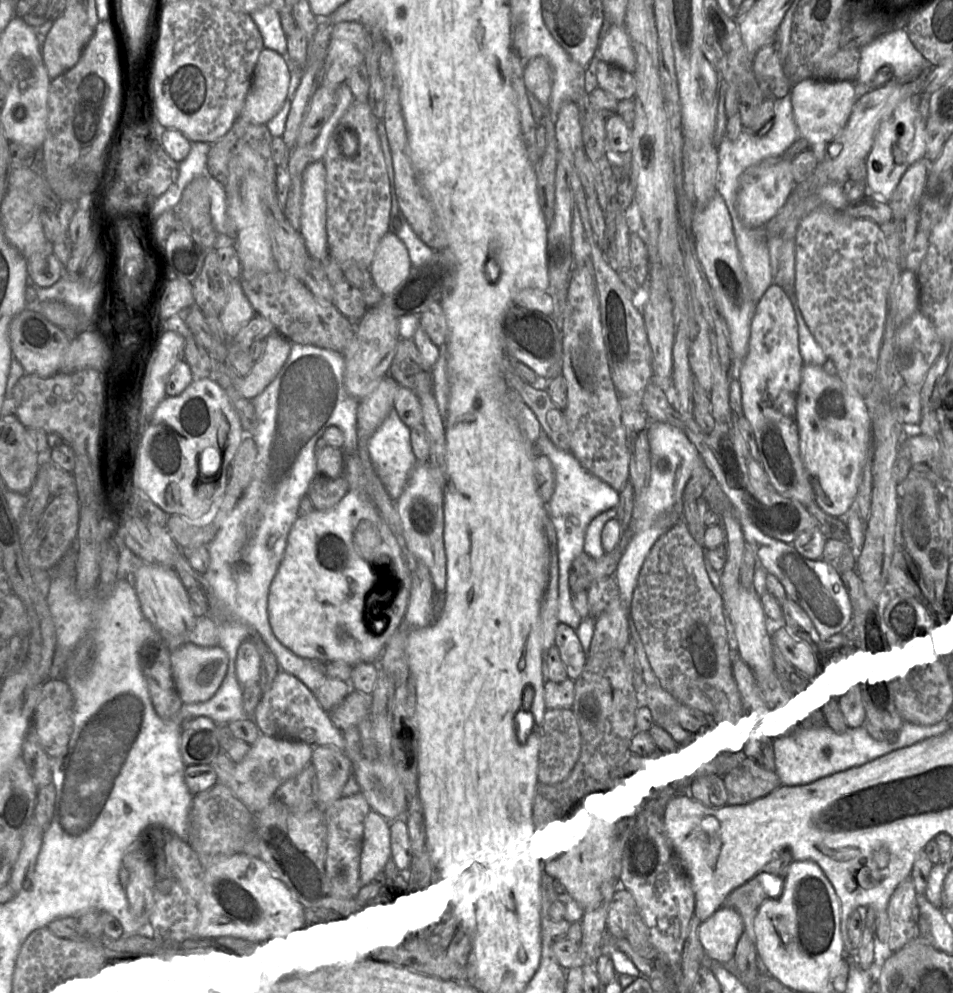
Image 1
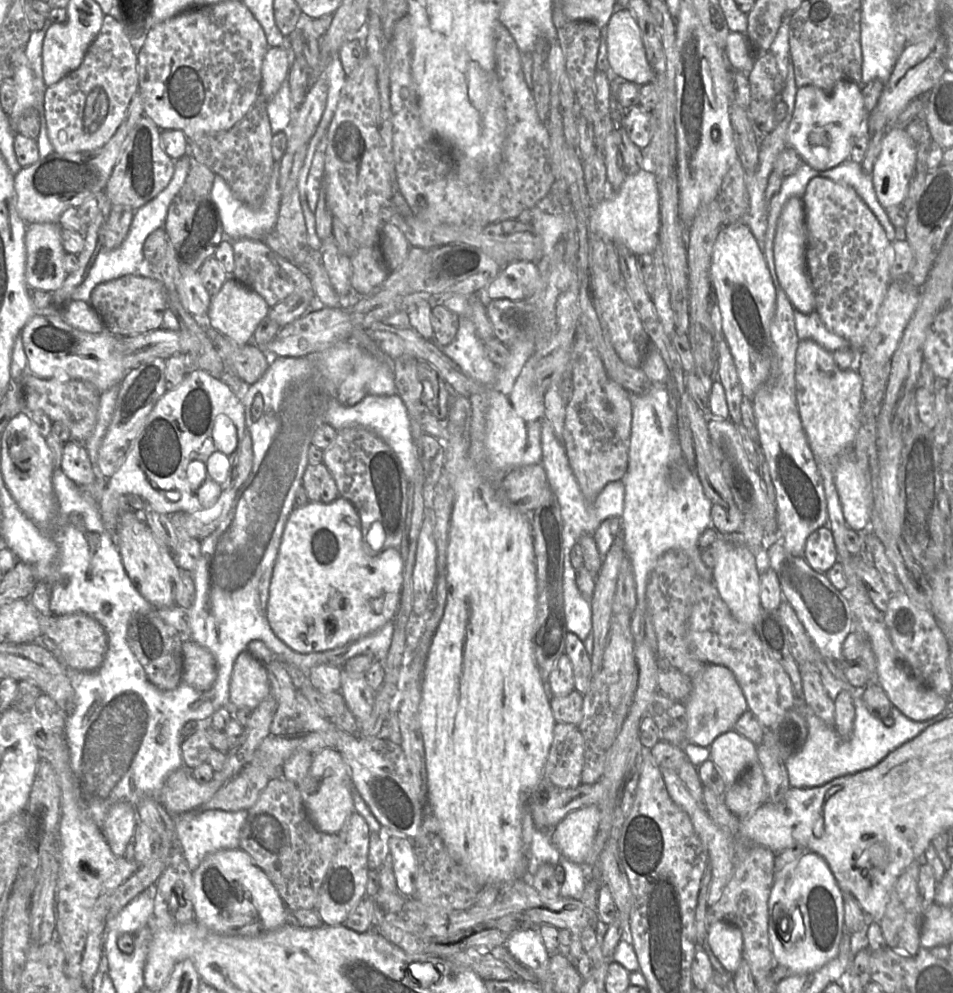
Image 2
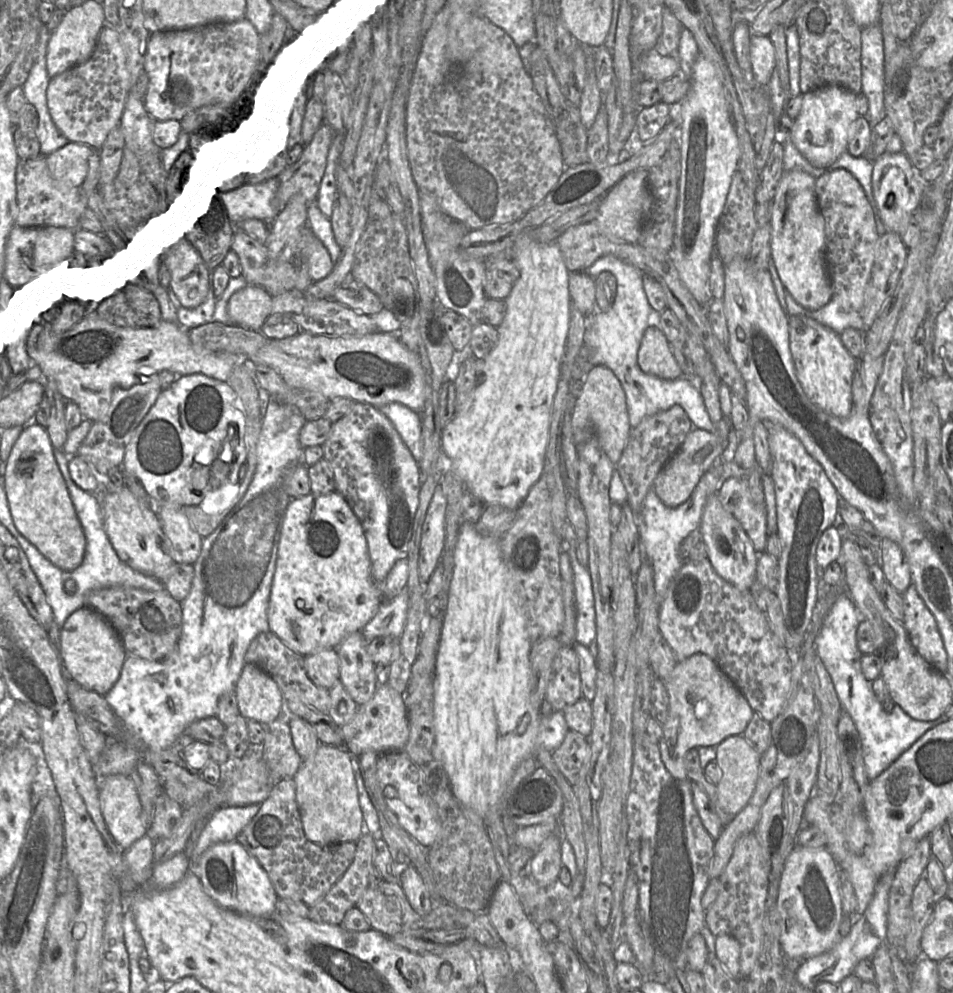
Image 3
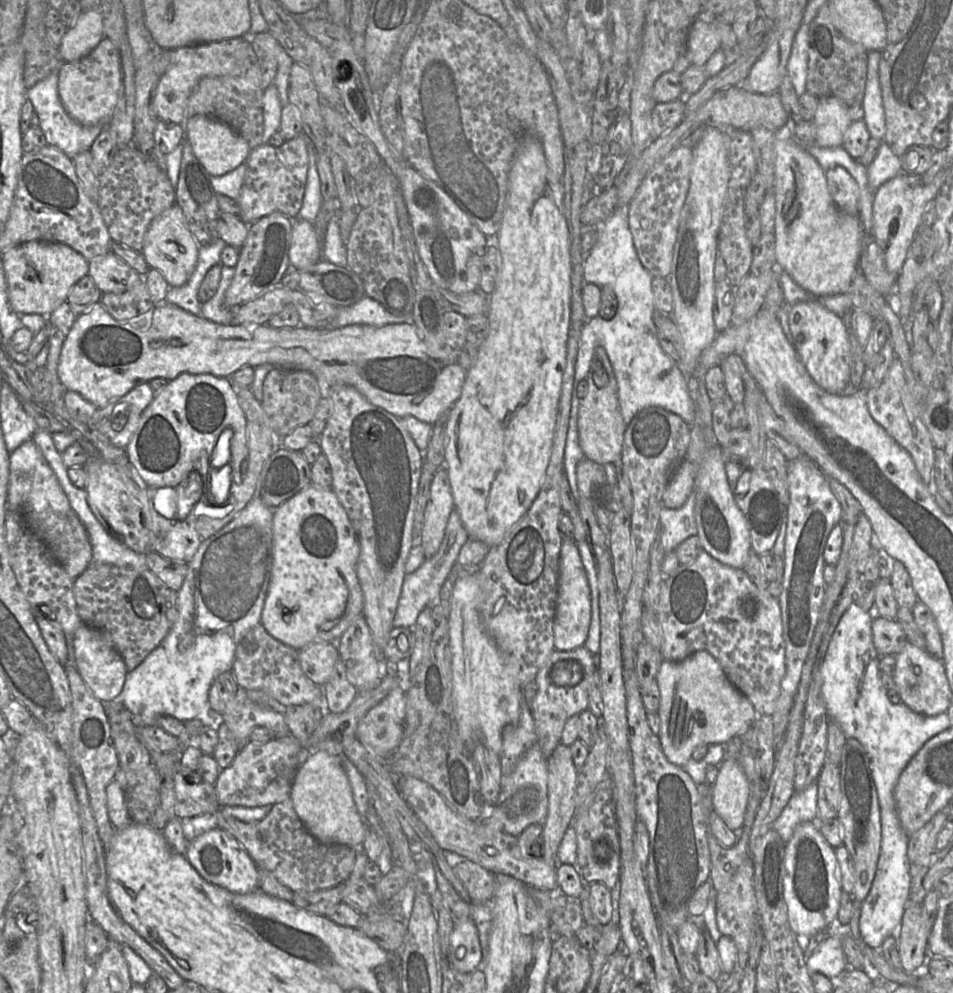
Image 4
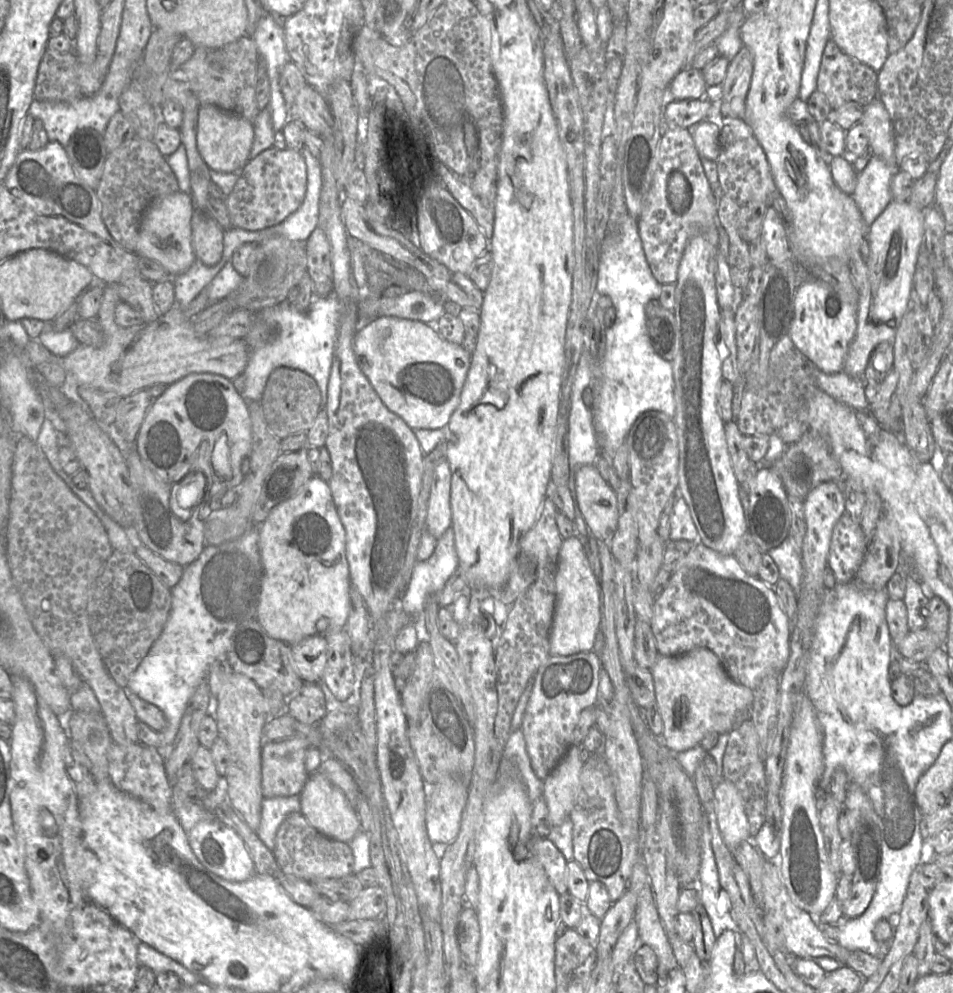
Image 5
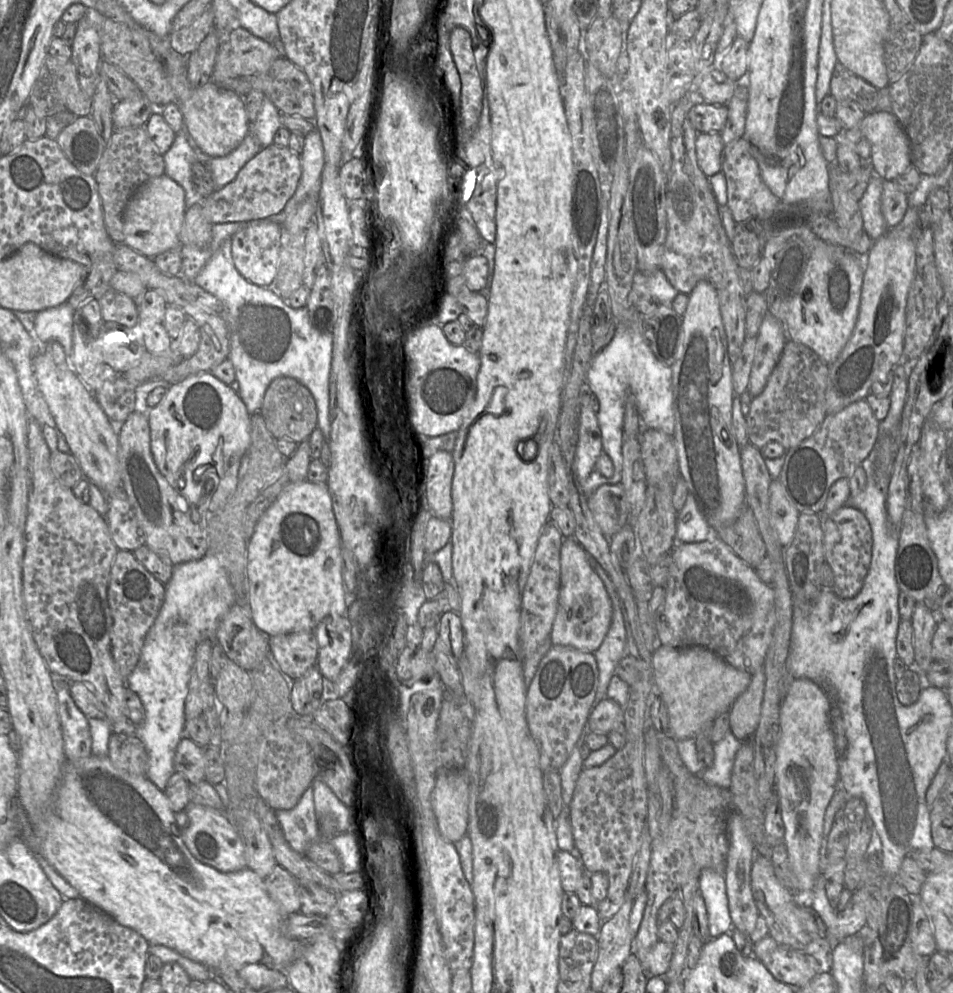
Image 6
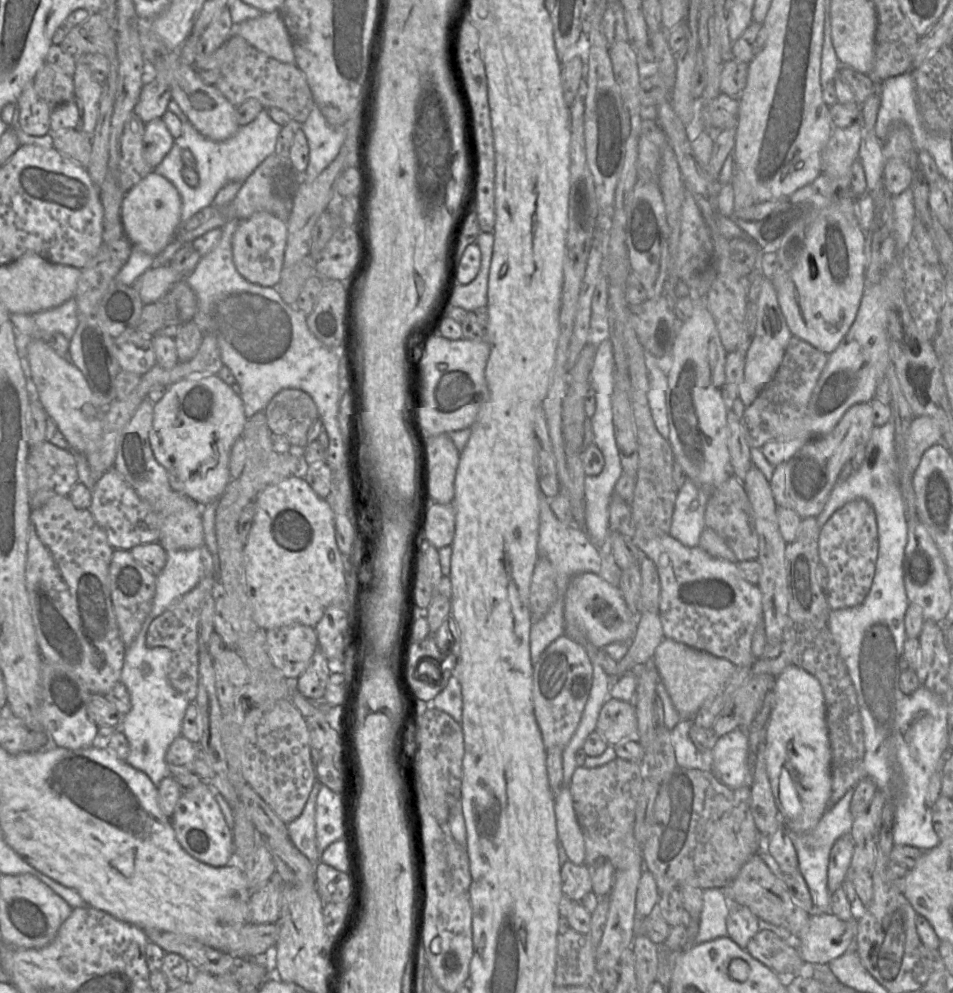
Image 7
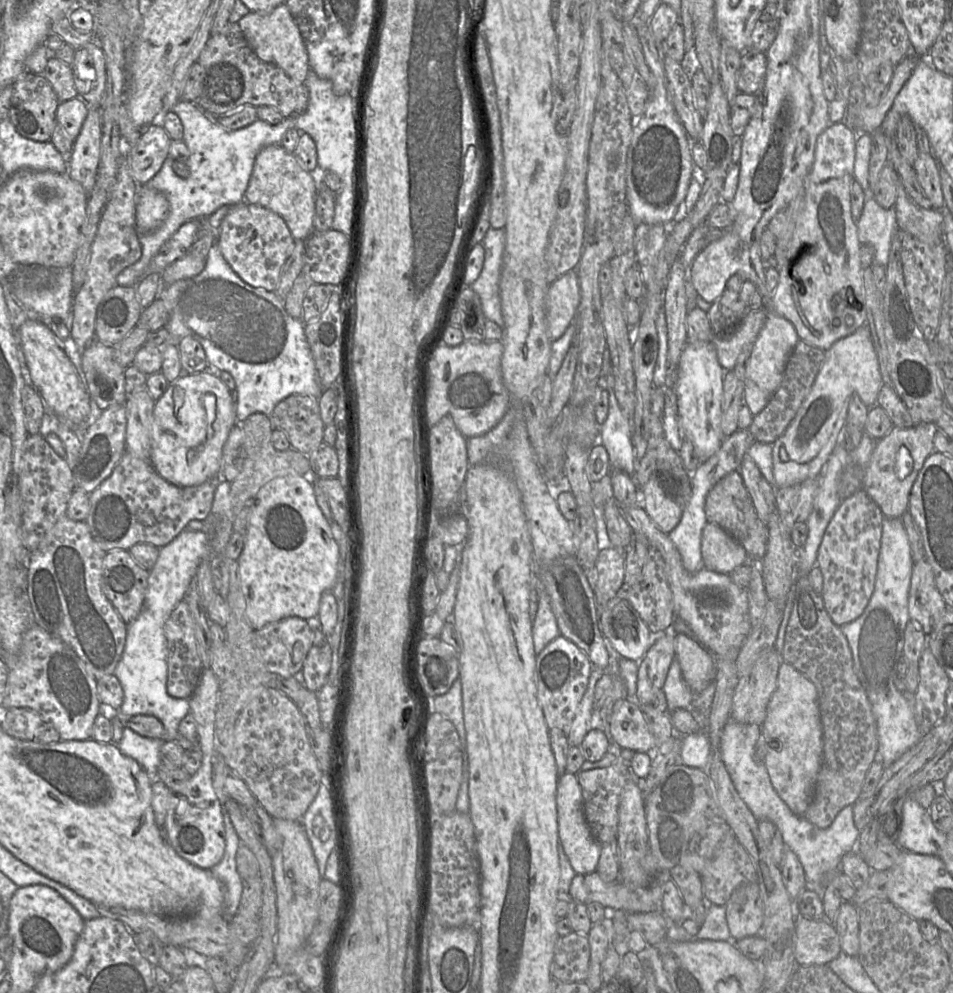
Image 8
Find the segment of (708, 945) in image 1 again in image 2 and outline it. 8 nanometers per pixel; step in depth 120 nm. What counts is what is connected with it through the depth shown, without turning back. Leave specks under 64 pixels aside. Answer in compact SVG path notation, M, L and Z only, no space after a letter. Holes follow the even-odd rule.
M714 922L707 929L706 939L725 972L733 976L743 958L741 930L728 922Z

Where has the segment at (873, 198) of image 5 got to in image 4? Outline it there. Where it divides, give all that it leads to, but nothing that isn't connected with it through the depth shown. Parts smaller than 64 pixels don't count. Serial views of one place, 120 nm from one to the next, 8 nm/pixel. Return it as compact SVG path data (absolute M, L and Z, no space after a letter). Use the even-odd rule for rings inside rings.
M882 141L873 162L867 166L868 184L874 193L882 184L901 172L901 157L895 155L888 144Z

